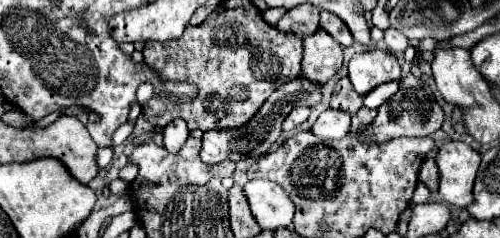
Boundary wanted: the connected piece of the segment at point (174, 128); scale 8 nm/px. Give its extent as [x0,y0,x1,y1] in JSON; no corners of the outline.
[162,119,188,153]

